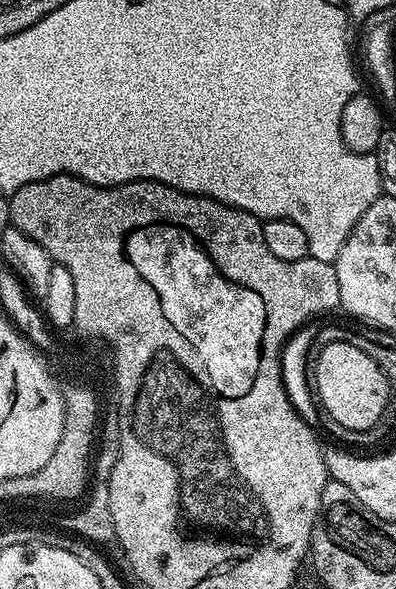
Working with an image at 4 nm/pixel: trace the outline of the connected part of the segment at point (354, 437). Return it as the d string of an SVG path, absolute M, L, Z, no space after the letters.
M309 323L303 329L297 329L291 337L288 338L288 344L284 346L282 354L282 368L284 371L284 386L288 392L290 403L300 412L302 419L316 430L317 434L325 438L333 437L333 442L339 443L344 447L360 447L370 439L368 433L362 431L350 431L350 427L342 427L342 423L337 423L333 417L322 407L320 396L318 395L318 383L316 382L316 360L318 355L324 349L320 333L329 332L333 326L328 323L312 324Z

